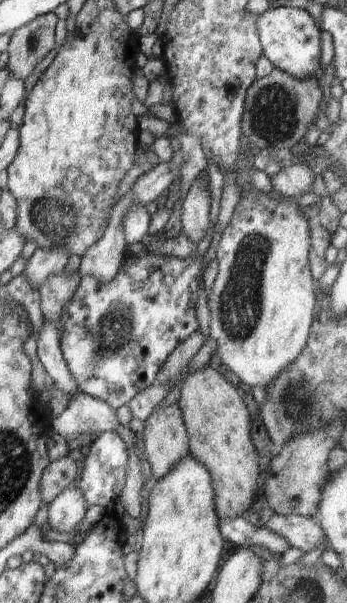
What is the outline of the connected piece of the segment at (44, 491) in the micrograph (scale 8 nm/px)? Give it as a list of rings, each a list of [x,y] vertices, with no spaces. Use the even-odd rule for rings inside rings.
[[[65,455],[50,461],[43,470],[41,478],[41,499],[50,504],[65,488],[73,485],[77,476],[77,466],[73,458]]]

